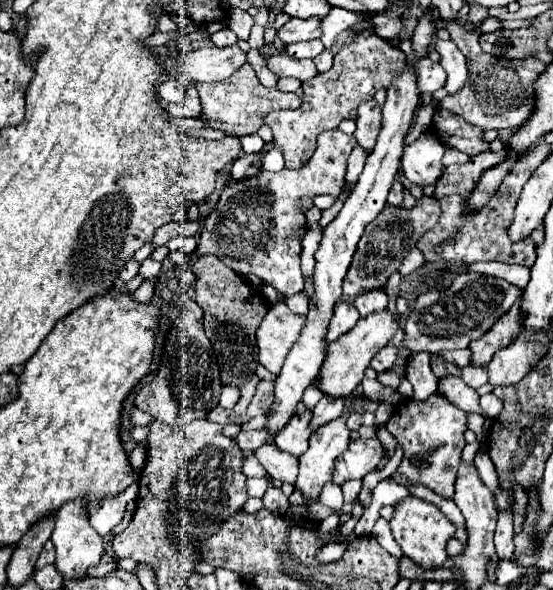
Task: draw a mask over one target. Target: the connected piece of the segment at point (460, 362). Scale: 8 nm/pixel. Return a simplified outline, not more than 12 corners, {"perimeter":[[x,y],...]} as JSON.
{"perimeter":[[470,348],[438,352],[446,364],[460,370],[472,364]]}

